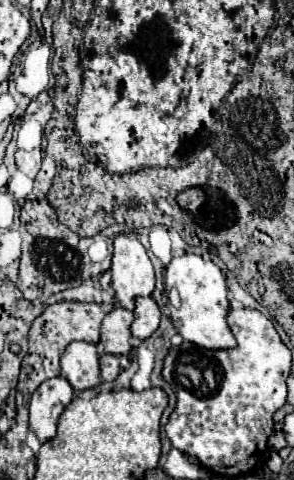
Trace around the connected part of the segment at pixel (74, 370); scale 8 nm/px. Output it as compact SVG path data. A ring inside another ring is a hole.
M71 342L61 356L61 376L73 390L87 390L101 384L99 354L89 342Z

